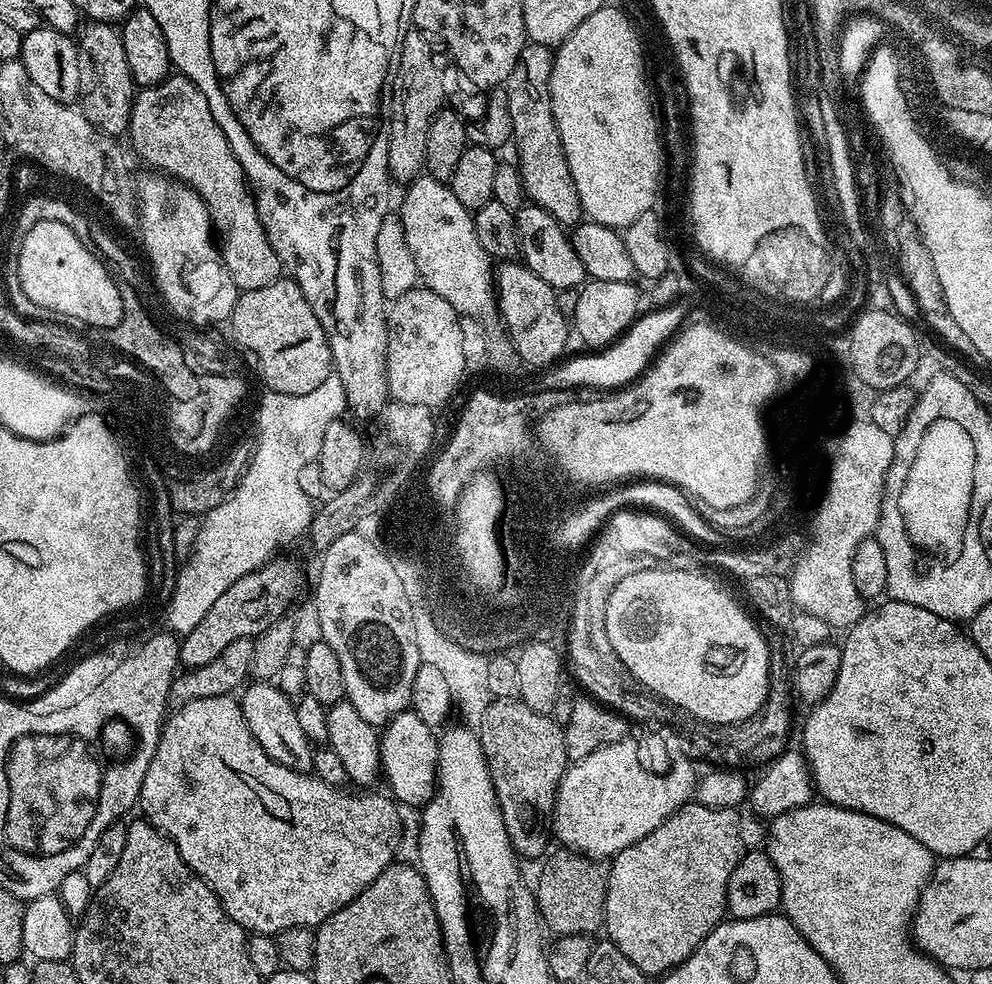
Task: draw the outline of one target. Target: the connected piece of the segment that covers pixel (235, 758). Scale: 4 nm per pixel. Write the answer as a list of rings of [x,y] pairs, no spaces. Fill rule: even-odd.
[[[215,696],[214,698],[198,698],[194,702],[184,704],[181,708],[175,709],[165,719],[164,728],[160,732],[160,741],[156,747],[154,758],[150,762],[150,770],[146,770],[146,778],[142,782],[142,790],[138,801],[139,811],[144,811],[147,823],[153,824],[158,831],[163,832],[168,839],[174,842],[178,854],[190,866],[190,870],[200,876],[210,886],[210,890],[220,900],[220,905],[226,910],[226,914],[234,922],[238,922],[245,930],[252,934],[275,934],[286,930],[290,926],[302,926],[303,928],[315,929],[323,920],[330,918],[342,906],[354,902],[382,870],[393,863],[396,847],[400,844],[400,812],[395,800],[391,795],[377,790],[360,790],[356,792],[339,792],[328,780],[319,780],[315,774],[307,772],[295,772],[270,758],[262,746],[258,746],[258,738],[246,726],[246,718],[240,709],[239,699],[232,696]],[[252,780],[280,780],[268,784],[276,794],[280,794],[280,806],[270,806],[270,796],[266,798],[266,792],[262,792],[262,816],[256,818],[258,830],[262,830],[262,838],[252,838]]]

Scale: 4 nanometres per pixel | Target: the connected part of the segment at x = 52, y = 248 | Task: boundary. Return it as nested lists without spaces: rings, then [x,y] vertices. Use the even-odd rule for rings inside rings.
[[[56,220],[34,225],[18,243],[18,272],[26,297],[39,306],[49,307],[69,320],[81,320],[92,328],[107,330],[118,326],[124,313],[124,298],[112,278],[111,271],[100,272],[101,257],[86,250],[72,234]]]

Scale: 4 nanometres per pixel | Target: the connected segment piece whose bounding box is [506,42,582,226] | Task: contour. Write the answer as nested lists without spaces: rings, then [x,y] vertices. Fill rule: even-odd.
[[[525,43],[518,62],[506,81],[510,102],[510,122],[515,159],[524,183],[524,195],[531,203],[546,210],[559,224],[575,226],[581,223],[582,209],[574,178],[570,178],[570,166],[562,150],[562,138],[554,122],[554,110],[550,102],[550,70],[553,49],[546,44]]]

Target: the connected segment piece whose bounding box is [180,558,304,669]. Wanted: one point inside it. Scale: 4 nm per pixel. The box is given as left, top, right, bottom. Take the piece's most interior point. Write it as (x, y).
(259, 599)

